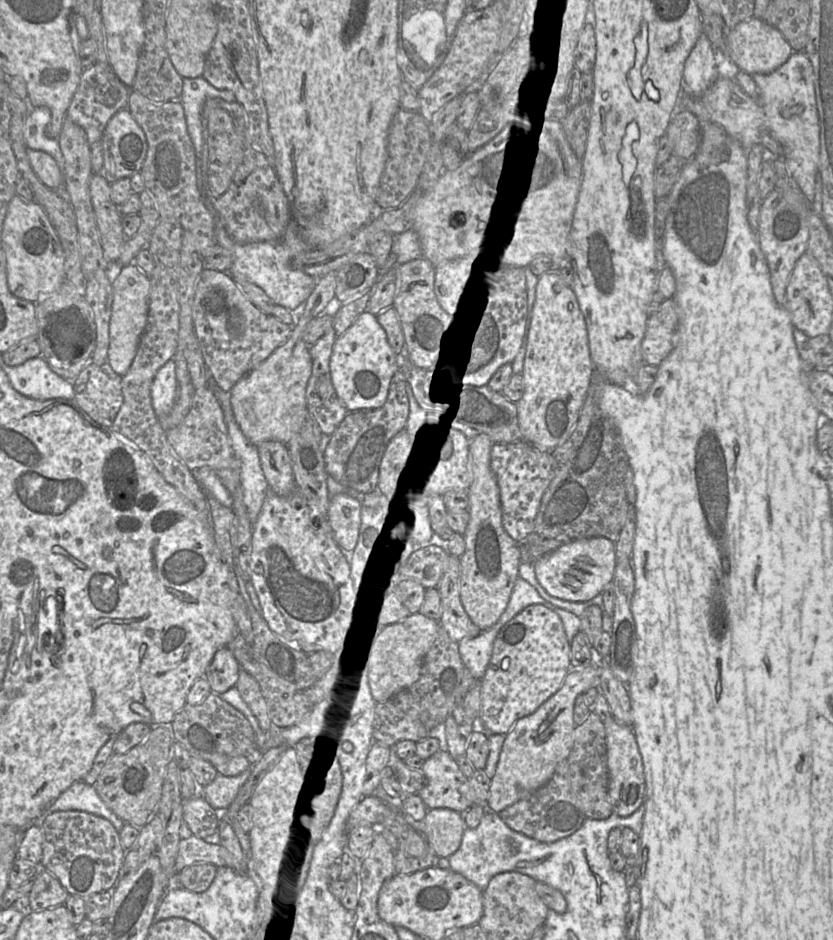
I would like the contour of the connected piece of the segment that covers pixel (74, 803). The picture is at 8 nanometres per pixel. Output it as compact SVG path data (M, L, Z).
M80 780L64 790L46 809L46 814L66 810L88 812L110 821L120 832L123 822L100 798L94 785Z

